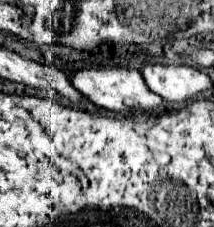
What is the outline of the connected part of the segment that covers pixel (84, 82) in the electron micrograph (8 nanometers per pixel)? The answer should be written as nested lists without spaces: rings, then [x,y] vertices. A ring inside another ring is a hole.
[[[89,67],[89,69],[75,69],[71,73],[73,87],[85,95],[89,101],[93,101],[97,107],[103,107],[107,111],[127,111],[127,109],[145,109],[153,111],[163,105],[163,99],[157,97],[153,91],[147,89],[143,77],[135,69],[125,67]]]

